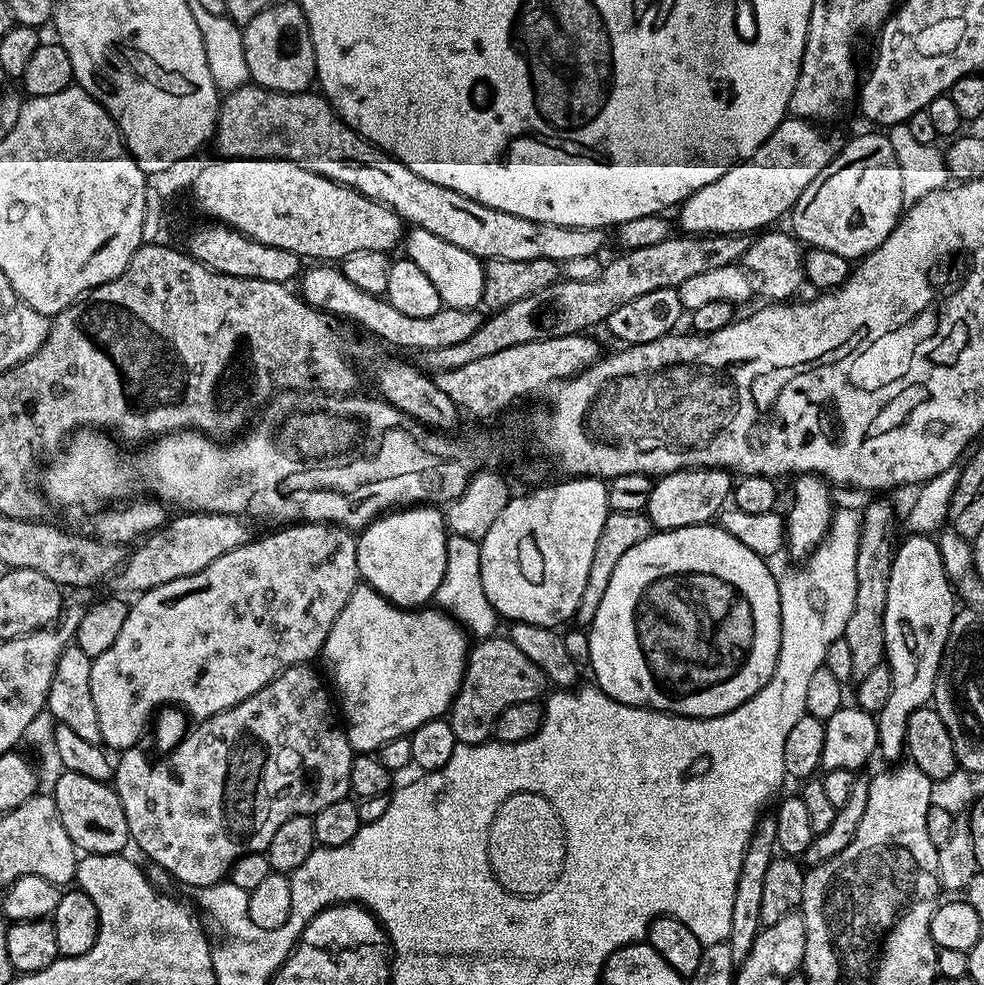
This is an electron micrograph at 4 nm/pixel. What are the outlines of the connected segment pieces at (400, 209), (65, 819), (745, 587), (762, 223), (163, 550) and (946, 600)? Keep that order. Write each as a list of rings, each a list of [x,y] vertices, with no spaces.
[[[251,82],[244,84],[235,92],[223,97],[220,117],[216,119],[214,145],[221,157],[229,160],[289,160],[314,174],[322,174],[347,188],[358,190],[366,198],[385,204],[400,215],[405,225],[422,230],[430,230],[437,238],[450,242],[453,246],[474,254],[481,262],[494,258],[506,258],[509,262],[534,262],[534,258],[552,260],[558,266],[574,258],[599,257],[600,251],[610,244],[610,236],[603,228],[583,228],[582,226],[554,226],[554,222],[534,222],[530,218],[518,218],[518,214],[506,214],[506,210],[494,210],[458,194],[458,190],[446,190],[438,182],[414,174],[410,166],[394,159],[388,152],[375,148],[369,140],[363,140],[358,133],[332,109],[323,95],[315,91],[307,92],[270,92]]]
[[[61,771],[60,777],[56,780],[56,785],[50,789],[52,801],[58,806],[58,818],[62,818],[62,826],[66,826],[66,834],[70,838],[70,842],[84,854],[120,854],[125,851],[124,847],[129,847],[130,837],[128,834],[128,823],[126,822],[126,810],[122,810],[122,802],[120,795],[117,794],[115,787],[111,783],[95,780],[94,778],[86,778],[82,774],[74,774],[73,772]]]
[[[715,523],[686,526],[669,532],[653,531],[638,546],[630,546],[614,574],[610,574],[610,586],[606,586],[606,594],[602,594],[602,602],[598,605],[598,614],[594,614],[588,637],[590,638],[590,654],[587,663],[592,664],[592,672],[596,675],[595,687],[623,704],[635,708],[653,708],[656,712],[672,712],[675,716],[698,718],[714,718],[722,714],[730,714],[730,710],[738,710],[742,702],[754,698],[776,669],[780,653],[780,586],[777,577],[772,577],[768,569],[769,561],[765,557],[754,554],[747,546],[742,546],[734,534],[726,534],[726,530]]]
[[[784,119],[750,159],[734,165],[722,174],[722,178],[710,182],[710,186],[702,186],[702,190],[684,199],[678,208],[679,231],[694,236],[735,232],[756,234],[775,225],[772,224],[775,220],[783,216],[785,219],[802,190],[822,174],[838,151],[838,144],[816,128],[819,127],[810,120]]]
[[[189,512],[176,515],[173,515],[159,532],[151,533],[139,545],[141,548],[133,556],[131,553],[125,559],[124,567],[118,573],[118,581],[120,580],[126,591],[132,592],[131,594],[148,592],[166,582],[174,582],[174,578],[198,574],[206,570],[206,566],[210,566],[214,558],[230,554],[230,550],[248,543],[250,539],[248,528],[244,525],[247,523],[238,516],[217,512]]]
[[[928,534],[905,537],[897,543],[890,566],[890,582],[886,586],[884,654],[892,675],[892,689],[886,706],[876,716],[878,752],[888,762],[899,761],[905,755],[906,722],[910,714],[932,700],[950,626],[958,611],[958,597],[942,566],[942,554],[935,539]]]

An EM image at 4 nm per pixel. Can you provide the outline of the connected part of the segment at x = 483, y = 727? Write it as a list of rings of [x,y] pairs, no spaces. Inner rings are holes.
[[[495,634],[481,639],[471,645],[468,653],[468,667],[464,669],[464,677],[460,683],[458,694],[454,698],[452,707],[447,713],[448,725],[454,730],[457,741],[462,744],[483,744],[491,741],[494,736],[496,719],[506,710],[506,706],[514,706],[514,702],[530,702],[540,700],[545,695],[546,681],[544,672],[507,635]]]

